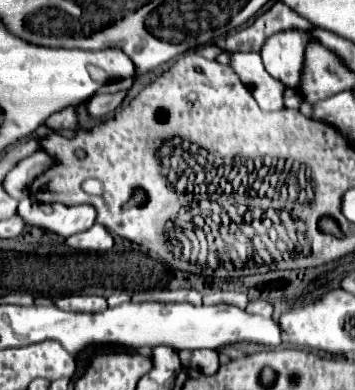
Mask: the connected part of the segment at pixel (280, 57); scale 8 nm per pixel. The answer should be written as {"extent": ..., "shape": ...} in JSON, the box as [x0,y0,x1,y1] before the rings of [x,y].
{"extent":[263,31,311,107],"shape":[[[281,31],[279,35],[273,35],[267,39],[263,45],[263,63],[269,75],[279,79],[281,83],[287,85],[285,89],[285,107],[299,107],[301,105],[301,93],[299,83],[301,83],[301,73],[303,73],[303,63],[305,63],[305,47],[311,41],[311,37],[303,35],[301,31]]]}

